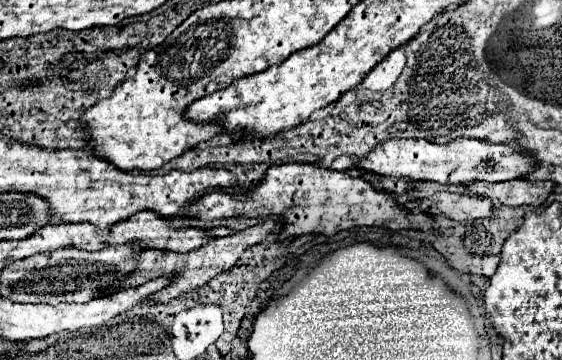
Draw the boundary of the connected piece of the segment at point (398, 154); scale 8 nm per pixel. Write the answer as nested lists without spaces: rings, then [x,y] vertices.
[[[390,138],[376,144],[368,158],[352,160],[354,168],[364,172],[374,172],[388,178],[402,178],[402,180],[434,180],[440,184],[470,184],[476,180],[484,182],[504,182],[522,178],[524,174],[532,172],[532,156],[510,152],[506,144],[490,144],[484,140],[468,140],[458,138],[448,144],[434,144],[428,140],[398,140]]]

